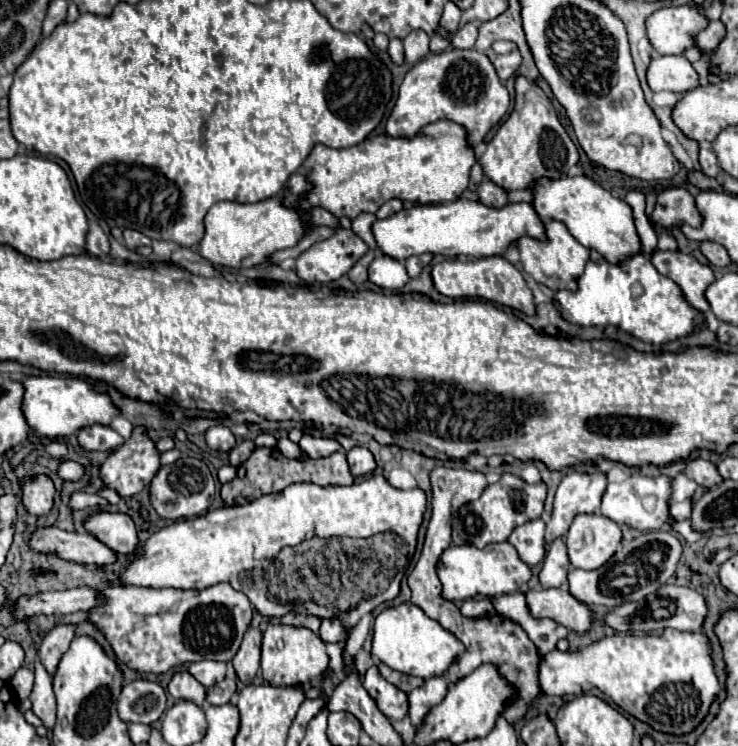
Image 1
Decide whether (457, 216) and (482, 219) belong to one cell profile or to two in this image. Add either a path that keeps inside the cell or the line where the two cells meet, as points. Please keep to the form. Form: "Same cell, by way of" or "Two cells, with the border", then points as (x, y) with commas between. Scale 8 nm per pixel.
Same cell, by way of (470, 219)

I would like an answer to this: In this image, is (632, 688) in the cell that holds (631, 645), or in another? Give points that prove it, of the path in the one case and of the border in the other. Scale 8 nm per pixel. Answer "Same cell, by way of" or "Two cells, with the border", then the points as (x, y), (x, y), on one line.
Same cell, by way of (641, 666)

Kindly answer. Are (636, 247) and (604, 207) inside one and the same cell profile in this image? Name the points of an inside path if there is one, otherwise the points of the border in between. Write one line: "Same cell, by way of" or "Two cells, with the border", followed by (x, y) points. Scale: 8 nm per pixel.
Same cell, by way of (629, 234)

